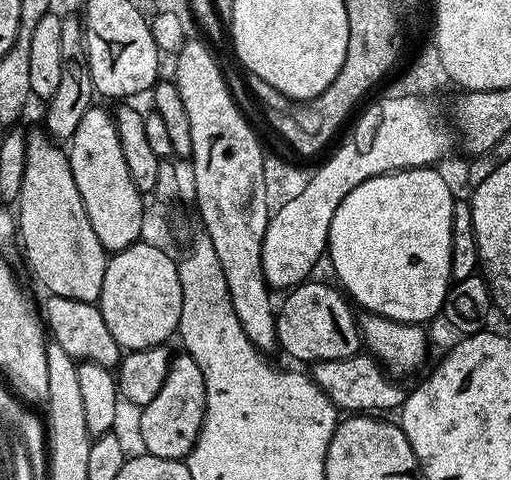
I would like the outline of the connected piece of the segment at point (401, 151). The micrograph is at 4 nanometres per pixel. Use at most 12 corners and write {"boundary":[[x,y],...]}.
{"boundary":[[428,95],[364,105],[304,191],[270,215],[265,283],[292,290],[355,186],[436,166],[455,138]]}

